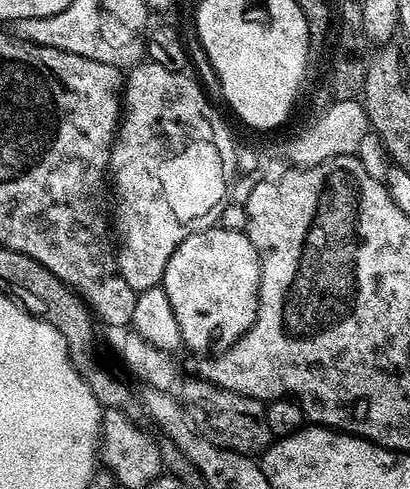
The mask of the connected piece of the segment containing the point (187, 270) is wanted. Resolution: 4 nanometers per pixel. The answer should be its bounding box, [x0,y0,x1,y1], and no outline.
[161,226,259,354]

